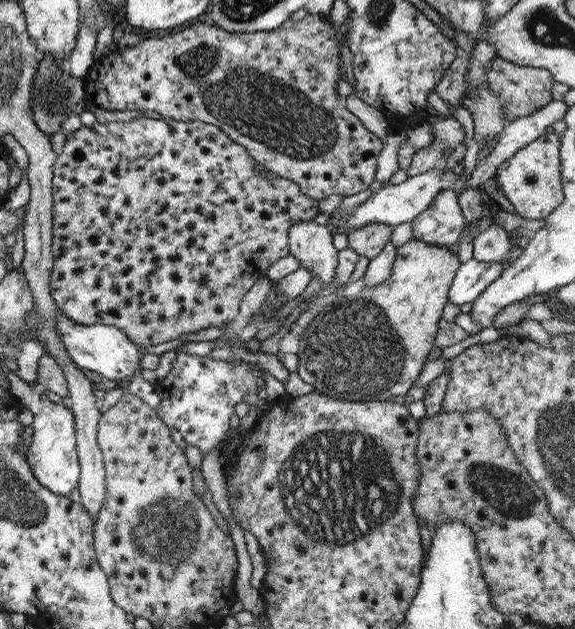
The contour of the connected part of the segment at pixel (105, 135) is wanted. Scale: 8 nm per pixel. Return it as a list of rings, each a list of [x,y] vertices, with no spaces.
[[[137,117],[137,119],[129,120],[129,122],[107,122],[106,124],[99,124],[93,120],[86,120],[85,125],[81,126],[78,130],[71,133],[65,133],[66,140],[62,147],[61,153],[56,155],[56,159],[52,164],[52,179],[51,179],[51,256],[52,267],[50,275],[48,276],[49,294],[56,305],[59,314],[64,315],[69,320],[75,321],[77,324],[83,326],[91,326],[92,324],[107,324],[118,328],[121,332],[135,343],[139,347],[155,346],[157,344],[165,343],[167,341],[177,339],[182,334],[188,332],[197,332],[203,330],[209,326],[224,326],[228,321],[231,321],[233,316],[237,314],[239,302],[241,298],[257,278],[261,278],[265,275],[265,270],[270,264],[273,264],[279,258],[287,255],[288,249],[288,230],[293,221],[311,221],[321,219],[318,202],[309,199],[309,197],[303,195],[299,190],[299,187],[290,180],[281,178],[280,176],[266,176],[266,174],[260,174],[257,167],[261,167],[259,164],[253,161],[253,158],[245,150],[245,147],[241,147],[231,141],[223,132],[219,131],[215,126],[201,123],[199,121],[175,121],[172,118],[164,118],[164,120],[157,120],[147,117]]]

